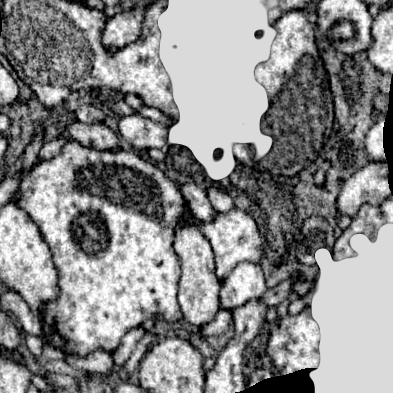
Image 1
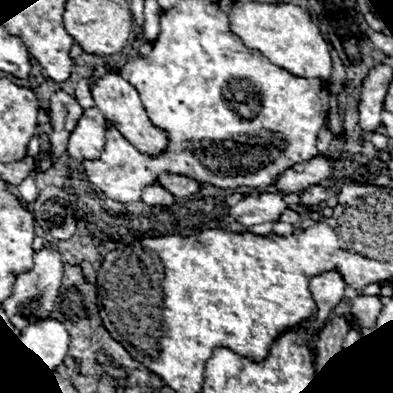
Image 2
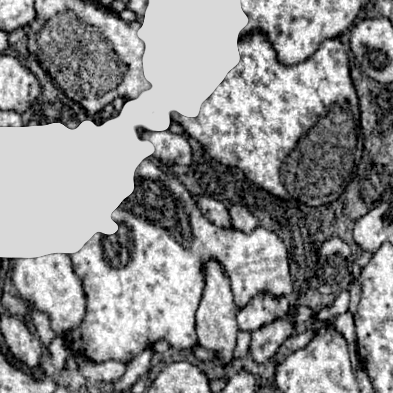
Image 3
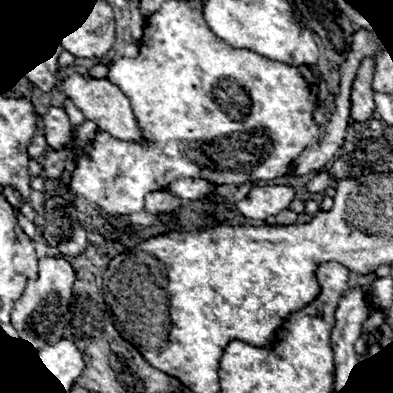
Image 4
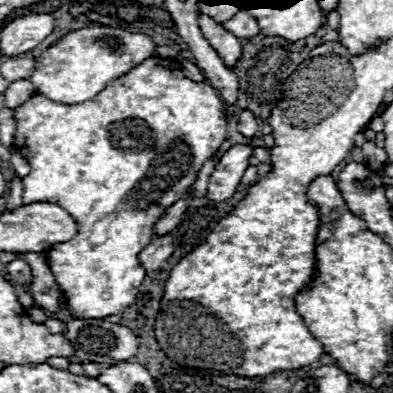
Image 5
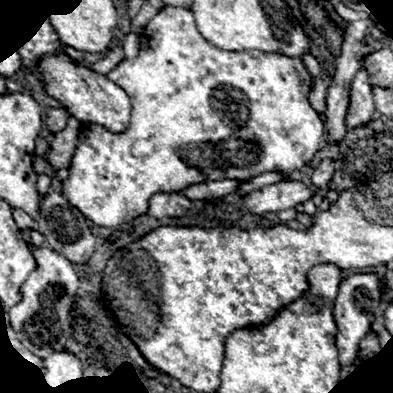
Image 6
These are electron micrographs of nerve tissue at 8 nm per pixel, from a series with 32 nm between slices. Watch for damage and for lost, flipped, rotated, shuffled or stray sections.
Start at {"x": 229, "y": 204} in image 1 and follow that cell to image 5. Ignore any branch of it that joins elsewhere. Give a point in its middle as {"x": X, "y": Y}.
{"x": 152, "y": 258}

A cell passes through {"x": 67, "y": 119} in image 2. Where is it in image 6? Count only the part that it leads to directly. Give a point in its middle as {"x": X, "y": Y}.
{"x": 56, "y": 118}

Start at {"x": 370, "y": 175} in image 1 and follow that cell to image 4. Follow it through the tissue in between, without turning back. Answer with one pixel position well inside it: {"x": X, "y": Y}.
{"x": 36, "y": 316}

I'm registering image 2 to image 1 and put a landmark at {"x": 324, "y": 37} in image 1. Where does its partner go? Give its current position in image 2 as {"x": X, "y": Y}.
{"x": 156, "y": 388}

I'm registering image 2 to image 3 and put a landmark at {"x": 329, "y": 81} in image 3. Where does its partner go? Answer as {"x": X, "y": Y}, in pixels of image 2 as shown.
{"x": 173, "y": 359}

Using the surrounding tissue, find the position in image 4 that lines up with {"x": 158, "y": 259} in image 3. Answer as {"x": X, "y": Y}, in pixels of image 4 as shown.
{"x": 193, "y": 114}

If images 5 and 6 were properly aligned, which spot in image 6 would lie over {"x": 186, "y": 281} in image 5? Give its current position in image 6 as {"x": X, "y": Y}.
{"x": 167, "y": 246}

